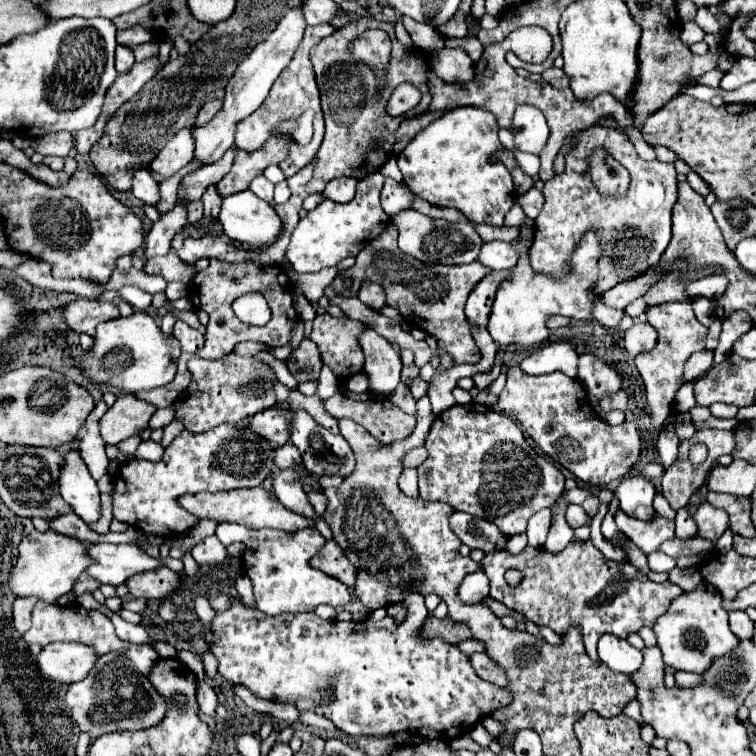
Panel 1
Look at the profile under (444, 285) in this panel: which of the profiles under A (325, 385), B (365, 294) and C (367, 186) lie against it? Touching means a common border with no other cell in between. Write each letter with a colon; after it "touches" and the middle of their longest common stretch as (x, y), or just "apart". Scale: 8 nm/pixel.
A: apart
B: touches (378, 283)
C: touches (372, 239)

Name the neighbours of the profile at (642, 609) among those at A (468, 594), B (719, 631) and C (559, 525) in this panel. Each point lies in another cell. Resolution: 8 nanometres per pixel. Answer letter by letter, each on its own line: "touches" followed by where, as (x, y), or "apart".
A: touches (489, 579)
B: touches (668, 607)
C: touches (559, 551)

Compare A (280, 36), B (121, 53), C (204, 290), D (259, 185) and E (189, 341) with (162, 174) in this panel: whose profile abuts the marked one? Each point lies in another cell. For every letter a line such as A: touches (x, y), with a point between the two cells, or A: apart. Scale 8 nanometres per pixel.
A: touches (193, 142)
B: apart
C: apart
D: apart
E: apart

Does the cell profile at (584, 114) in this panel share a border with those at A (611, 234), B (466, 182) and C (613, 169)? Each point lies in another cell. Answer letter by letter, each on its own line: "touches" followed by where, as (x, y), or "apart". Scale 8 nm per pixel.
A: touches (584, 129)
B: touches (476, 107)
C: apart

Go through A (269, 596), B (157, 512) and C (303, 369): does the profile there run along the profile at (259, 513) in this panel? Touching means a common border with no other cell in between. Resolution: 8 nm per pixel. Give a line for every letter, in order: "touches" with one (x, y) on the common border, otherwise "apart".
A: touches (266, 527)
B: touches (211, 492)
C: apart

